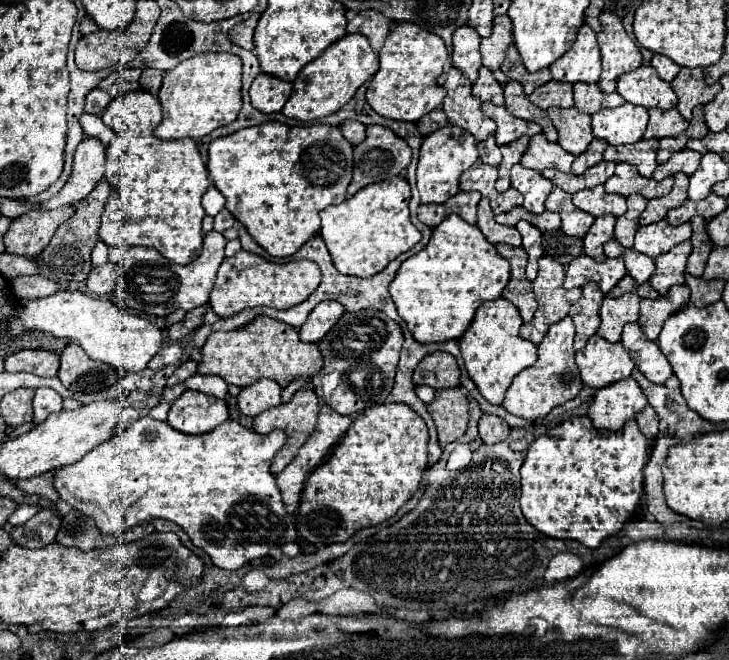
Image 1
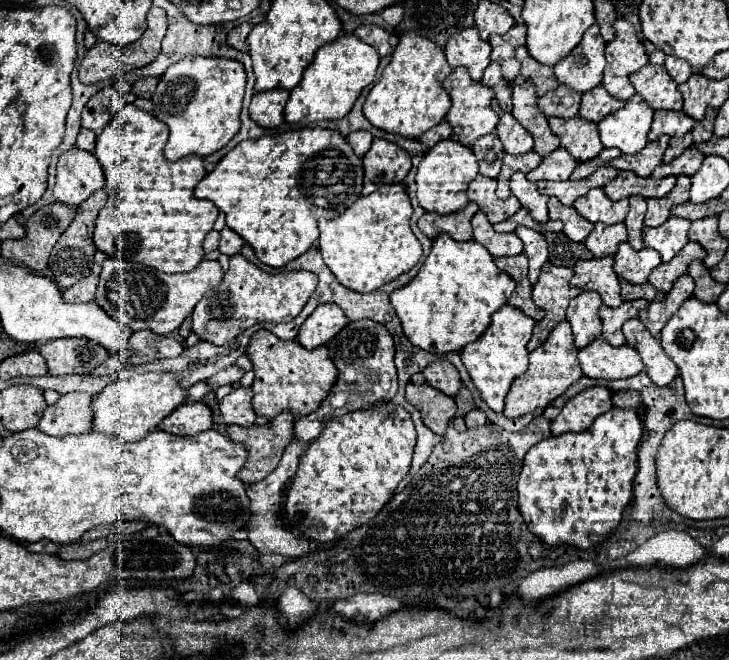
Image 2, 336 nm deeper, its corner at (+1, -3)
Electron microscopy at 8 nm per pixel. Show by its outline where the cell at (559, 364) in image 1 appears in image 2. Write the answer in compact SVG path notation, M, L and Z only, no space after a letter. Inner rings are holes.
M564 320L550 332L550 336L546 338L546 342L540 348L530 352L528 370L512 382L512 388L506 396L504 416L506 418L524 416L524 414L534 412L538 408L546 408L552 400L562 396L574 382L578 382L582 378L582 370L580 370L580 364L576 360L576 354L578 354L578 348L574 346L570 322Z

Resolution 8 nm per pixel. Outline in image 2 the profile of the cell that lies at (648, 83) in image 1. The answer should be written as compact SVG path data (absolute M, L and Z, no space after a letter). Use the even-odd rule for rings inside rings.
M646 64L638 72L630 74L630 82L654 110L682 110L682 94L678 92L678 84L668 76L664 66Z

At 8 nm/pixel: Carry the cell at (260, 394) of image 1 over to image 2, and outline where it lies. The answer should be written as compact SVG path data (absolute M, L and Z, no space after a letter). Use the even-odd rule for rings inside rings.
M236 388L228 396L224 396L218 406L224 416L224 422L238 424L238 426L252 426L254 424L254 410L252 410L252 390L250 388Z

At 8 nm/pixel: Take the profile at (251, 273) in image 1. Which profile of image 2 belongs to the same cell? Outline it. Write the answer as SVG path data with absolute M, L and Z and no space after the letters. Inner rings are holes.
M236 254L230 258L230 268L224 274L218 292L208 292L196 304L192 312L192 330L200 340L222 346L258 322L290 322L314 294L316 282L318 278L312 272L268 274L248 262L242 254Z

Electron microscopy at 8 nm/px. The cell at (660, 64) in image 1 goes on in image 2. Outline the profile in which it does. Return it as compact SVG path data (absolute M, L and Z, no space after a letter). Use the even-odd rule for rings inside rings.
M666 56L664 60L664 68L666 72L670 74L670 78L676 82L676 84L682 84L690 78L692 74L692 66L686 62L686 60L680 60L676 56Z

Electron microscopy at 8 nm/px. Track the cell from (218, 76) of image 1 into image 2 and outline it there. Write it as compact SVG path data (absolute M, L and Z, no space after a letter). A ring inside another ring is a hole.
M184 56L166 74L160 78L156 92L152 94L152 112L158 120L162 120L170 128L170 138L164 148L164 156L168 160L180 160L188 154L208 156L220 150L240 128L240 108L246 88L244 66L238 60L230 58L212 58L212 56Z

